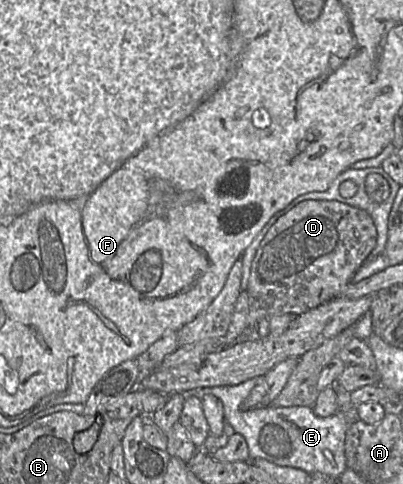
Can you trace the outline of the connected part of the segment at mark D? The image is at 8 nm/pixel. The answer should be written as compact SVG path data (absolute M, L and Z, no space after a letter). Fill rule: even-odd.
M304 200L282 215L267 231L251 264L246 291L249 295L247 331L255 330L261 318L299 315L342 293L376 246L377 230L370 214L337 200Z

